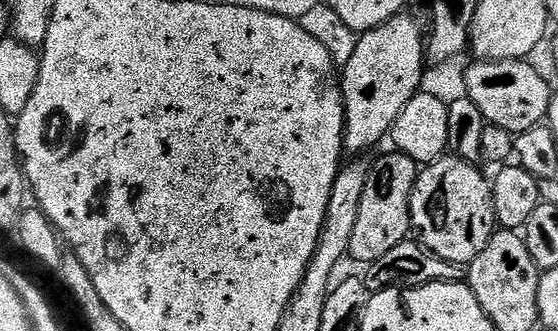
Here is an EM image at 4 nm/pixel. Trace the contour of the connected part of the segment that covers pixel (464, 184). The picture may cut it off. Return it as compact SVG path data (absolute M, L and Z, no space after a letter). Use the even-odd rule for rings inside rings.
M456 155L440 157L418 172L411 195L409 223L416 240L452 265L468 266L487 247L495 232L493 186L490 178L485 178L477 168L474 162L463 161Z

